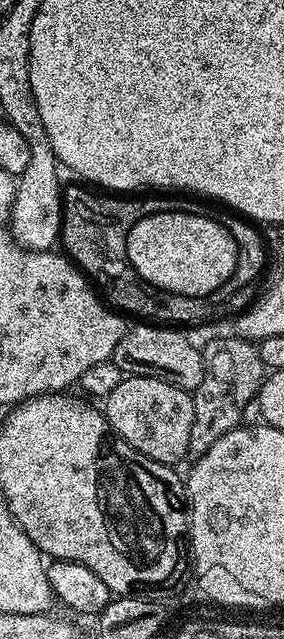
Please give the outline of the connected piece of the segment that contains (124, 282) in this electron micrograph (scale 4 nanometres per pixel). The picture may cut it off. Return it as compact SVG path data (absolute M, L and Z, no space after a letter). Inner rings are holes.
M225 211L219 217L221 226L233 236L237 244L237 266L232 275L219 287L216 293L212 294L211 300L203 297L192 297L191 295L179 296L177 293L168 293L162 289L154 289L147 284L144 279L132 269L125 273L125 263L121 262L119 254L101 261L101 257L93 257L93 269L84 271L86 278L95 286L96 292L114 310L128 315L141 323L156 323L166 327L185 327L181 325L205 325L213 317L213 305L221 305L224 301L229 301L240 289L245 289L261 273L261 268L265 265L265 241L261 238L261 233L254 222L232 212Z

